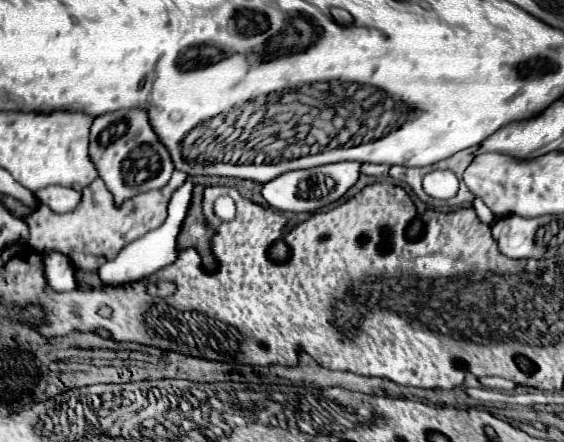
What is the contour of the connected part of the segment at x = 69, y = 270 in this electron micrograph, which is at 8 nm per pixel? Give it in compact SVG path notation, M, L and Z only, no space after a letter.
M47 251L43 261L45 261L45 277L53 291L71 291L77 287L73 265L65 255L57 251Z

